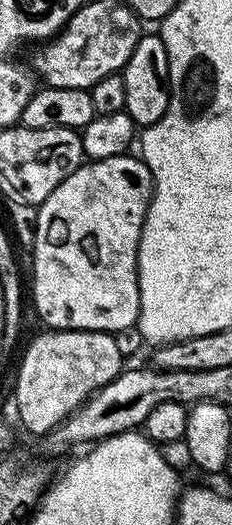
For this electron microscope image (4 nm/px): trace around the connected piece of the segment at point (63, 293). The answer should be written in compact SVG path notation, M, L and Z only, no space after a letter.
M118 154L112 158L97 158L84 161L83 165L65 179L44 202L38 203L37 228L35 229L35 248L31 262L31 270L35 273L35 279L30 279L29 289L37 300L37 312L40 323L44 327L53 330L96 330L102 334L118 335L119 330L127 330L136 325L139 320L139 305L141 296L139 295L139 241L143 231L143 221L147 215L147 205L151 202L153 193L153 179L149 168L144 164L142 157L131 158L127 154Z

